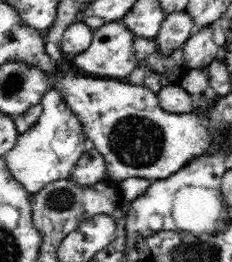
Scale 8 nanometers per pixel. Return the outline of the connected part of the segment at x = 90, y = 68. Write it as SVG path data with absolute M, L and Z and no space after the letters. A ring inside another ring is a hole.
M111 21L102 24L93 31L91 45L74 56L74 63L78 69L84 71L84 75L125 80L137 65L133 53L135 39L134 33L122 21Z

